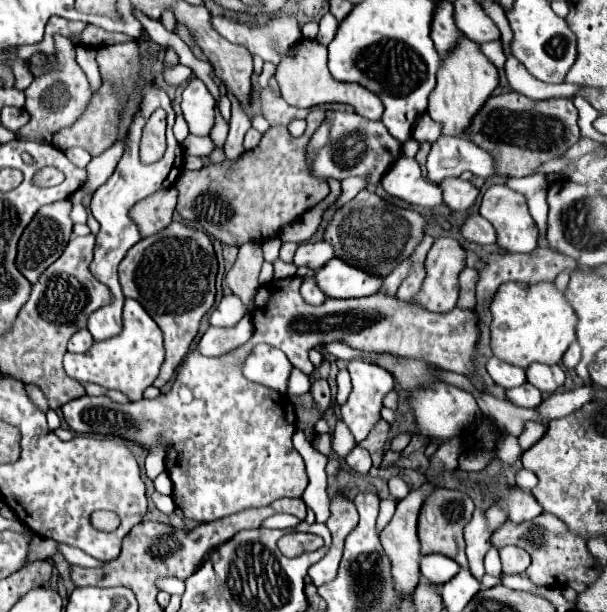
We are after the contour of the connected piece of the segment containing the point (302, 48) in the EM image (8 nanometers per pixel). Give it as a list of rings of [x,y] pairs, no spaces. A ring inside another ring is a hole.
[[[300,39],[280,61],[278,71],[276,71],[276,81],[280,85],[280,93],[286,99],[286,103],[294,105],[294,107],[316,107],[322,103],[344,103],[350,105],[358,115],[366,117],[366,119],[380,119],[382,117],[382,105],[380,99],[374,93],[368,93],[368,89],[364,89],[362,85],[356,83],[340,83],[336,81],[328,67],[326,67],[326,47],[320,45],[318,41],[310,41],[310,39]]]

